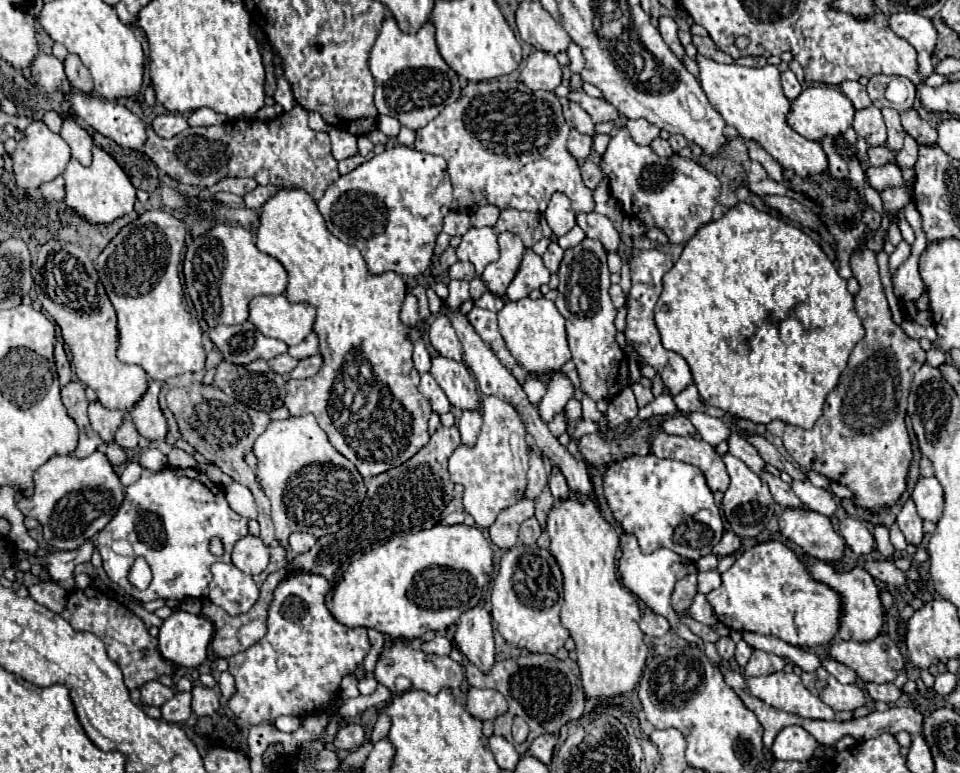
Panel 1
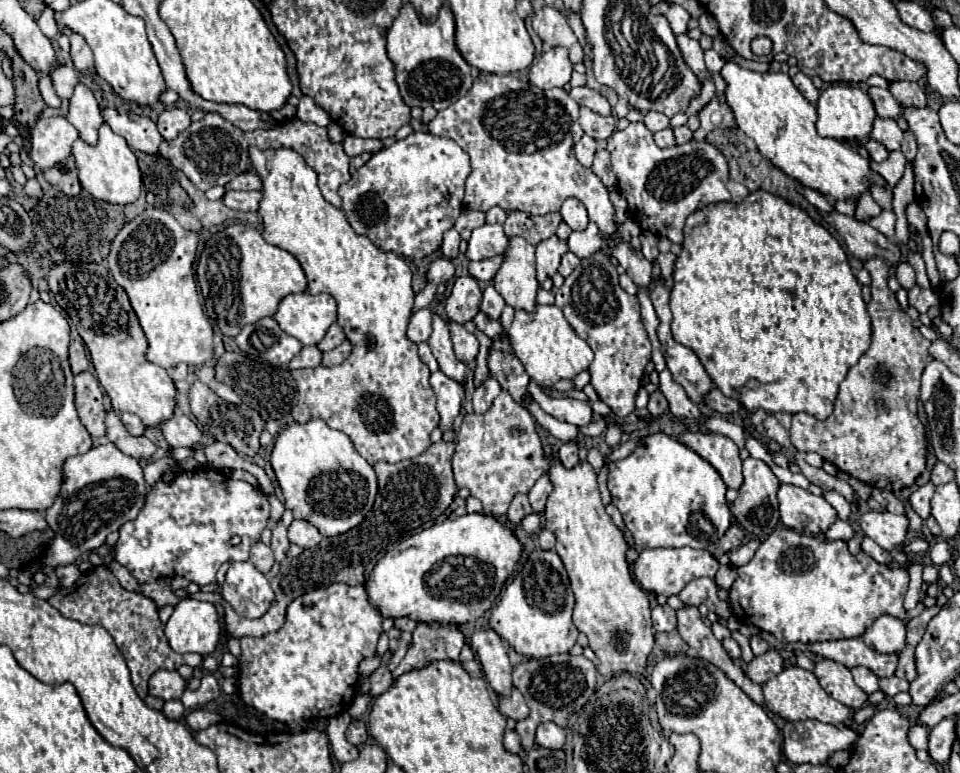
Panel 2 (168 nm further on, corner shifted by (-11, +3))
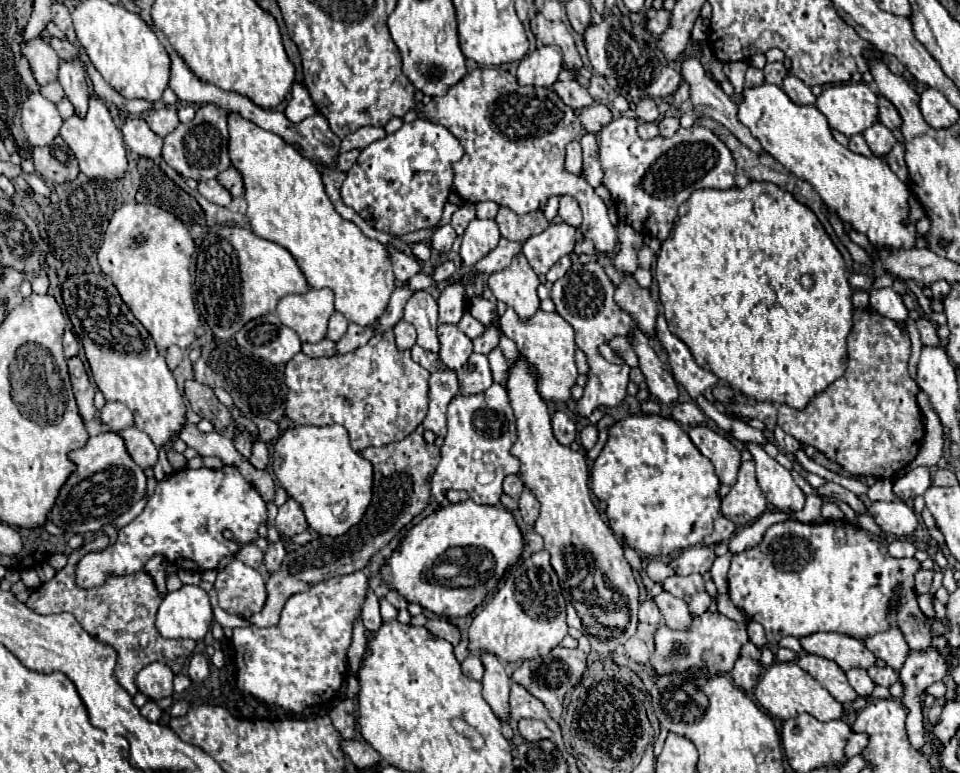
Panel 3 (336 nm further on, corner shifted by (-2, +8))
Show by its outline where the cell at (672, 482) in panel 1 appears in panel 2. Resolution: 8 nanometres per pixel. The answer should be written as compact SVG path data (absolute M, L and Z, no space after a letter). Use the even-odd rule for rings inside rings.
M665 432L643 436L641 444L627 458L611 462L607 486L613 504L621 512L625 526L631 532L637 548L681 548L681 546L709 548L731 526L731 512L725 500L727 486L721 474L707 460L703 460L699 454L687 448L683 442L667 436Z

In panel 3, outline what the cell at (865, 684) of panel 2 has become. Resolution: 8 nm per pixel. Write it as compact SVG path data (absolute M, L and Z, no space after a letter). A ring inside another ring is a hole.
M850 669L846 671L846 677L848 677L848 683L852 685L852 689L860 695L860 697L868 697L874 689L874 683L872 679L868 677L866 669Z

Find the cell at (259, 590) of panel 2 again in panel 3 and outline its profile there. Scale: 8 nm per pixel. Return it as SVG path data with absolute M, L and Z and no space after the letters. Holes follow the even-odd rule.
M232 559L222 571L218 571L214 587L220 607L228 613L248 619L264 607L264 579L256 569L244 565L240 559Z

